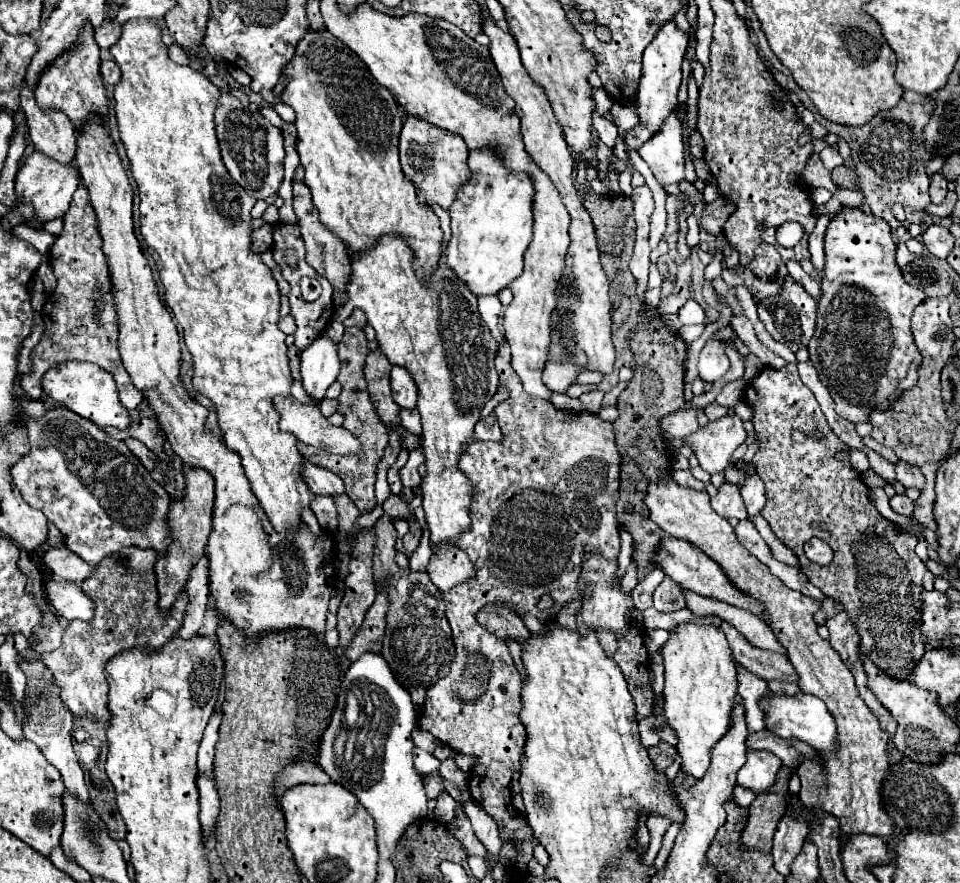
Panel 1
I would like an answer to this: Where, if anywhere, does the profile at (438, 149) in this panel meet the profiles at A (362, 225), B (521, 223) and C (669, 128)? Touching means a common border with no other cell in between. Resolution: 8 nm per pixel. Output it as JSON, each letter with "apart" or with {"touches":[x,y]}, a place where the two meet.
{"A":{"touches":[402,170]},"B":{"touches":[466,182]},"C":"apart"}

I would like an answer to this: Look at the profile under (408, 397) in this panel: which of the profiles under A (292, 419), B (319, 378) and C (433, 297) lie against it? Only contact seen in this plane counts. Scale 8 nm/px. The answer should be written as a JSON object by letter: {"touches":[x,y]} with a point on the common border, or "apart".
{"A":"apart","B":"apart","C":{"touches":[412,379]}}

